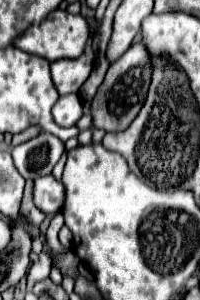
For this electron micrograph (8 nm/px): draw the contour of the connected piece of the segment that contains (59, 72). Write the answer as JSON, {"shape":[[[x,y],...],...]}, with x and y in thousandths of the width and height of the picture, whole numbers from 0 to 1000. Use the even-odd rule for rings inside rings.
{"shape":[[[470,97],[450,103],[430,163],[390,197],[290,197],[290,203],[250,210],[260,270],[300,317],[390,310],[400,290],[420,283],[420,270],[440,263],[440,250],[470,223],[470,203],[480,203],[480,177],[460,163],[460,123],[470,123]]]}

